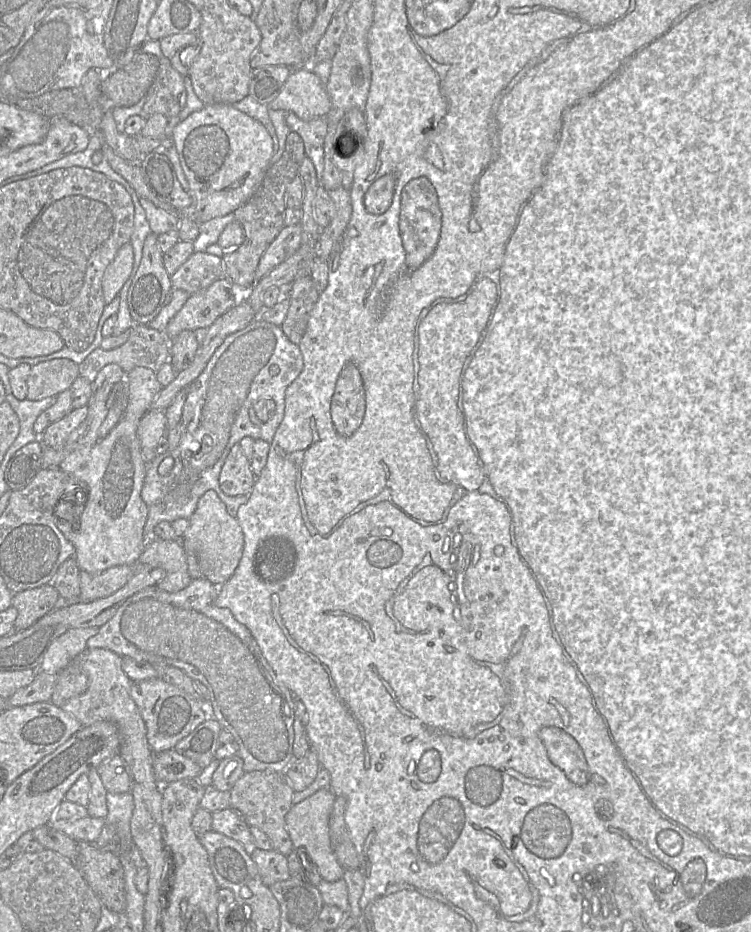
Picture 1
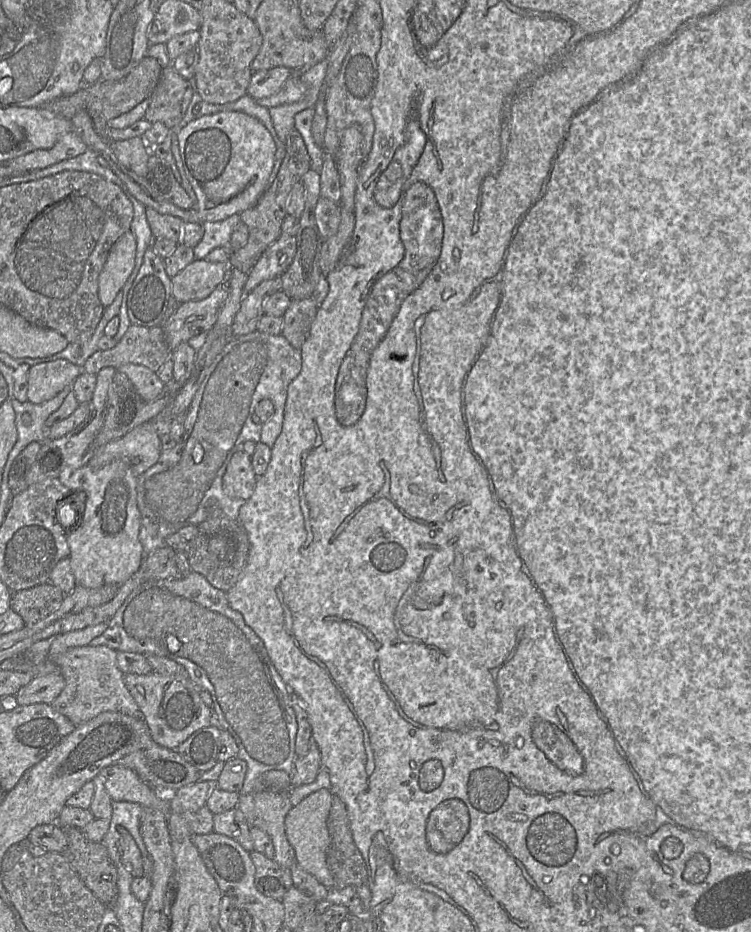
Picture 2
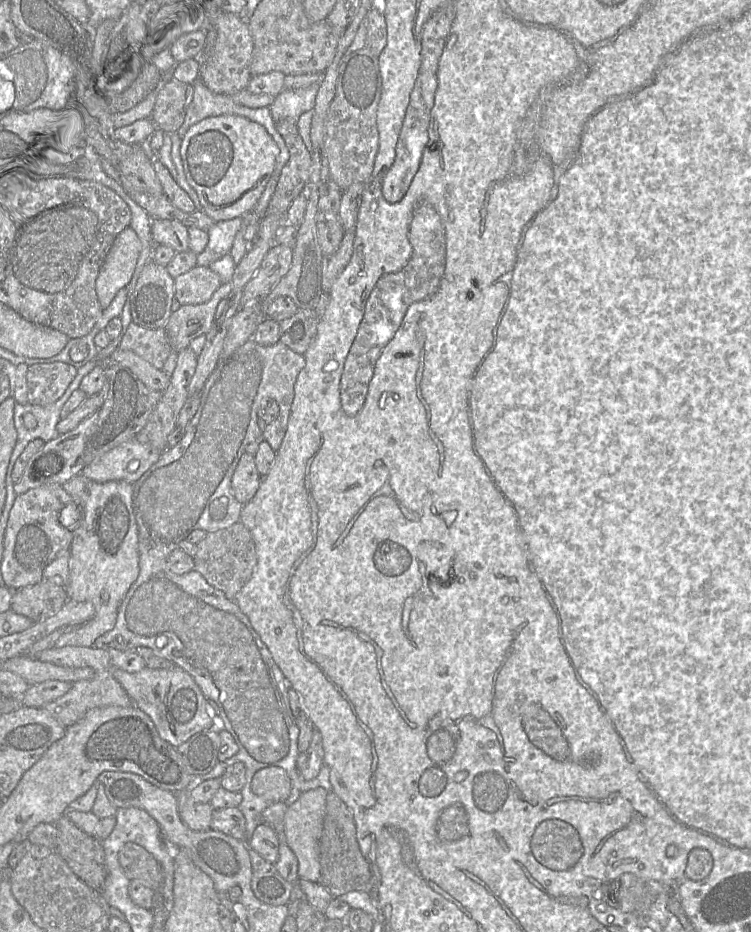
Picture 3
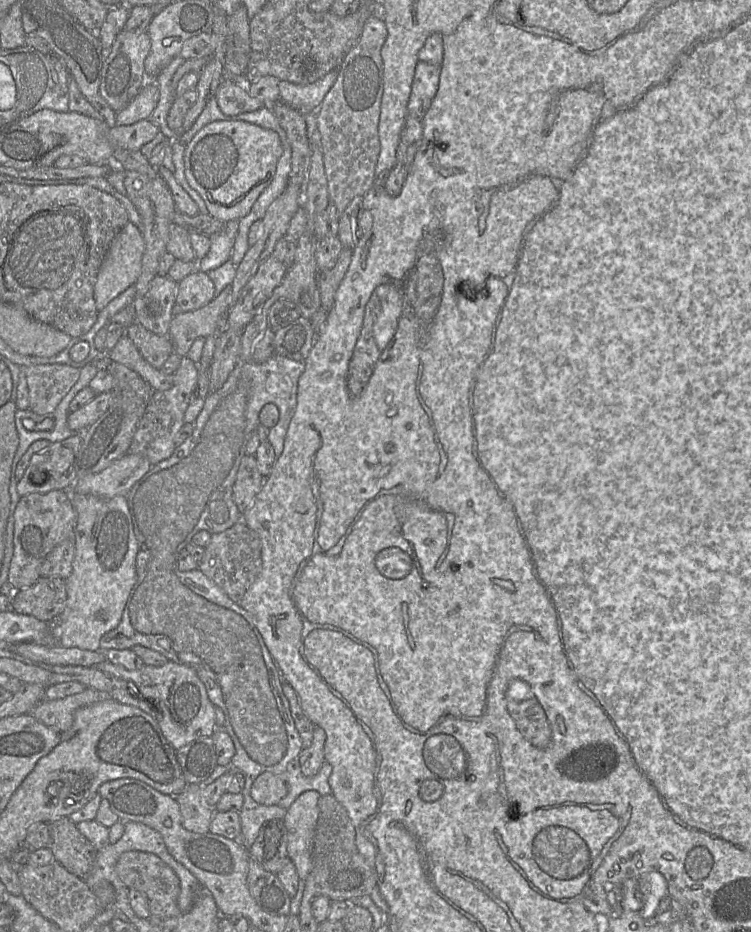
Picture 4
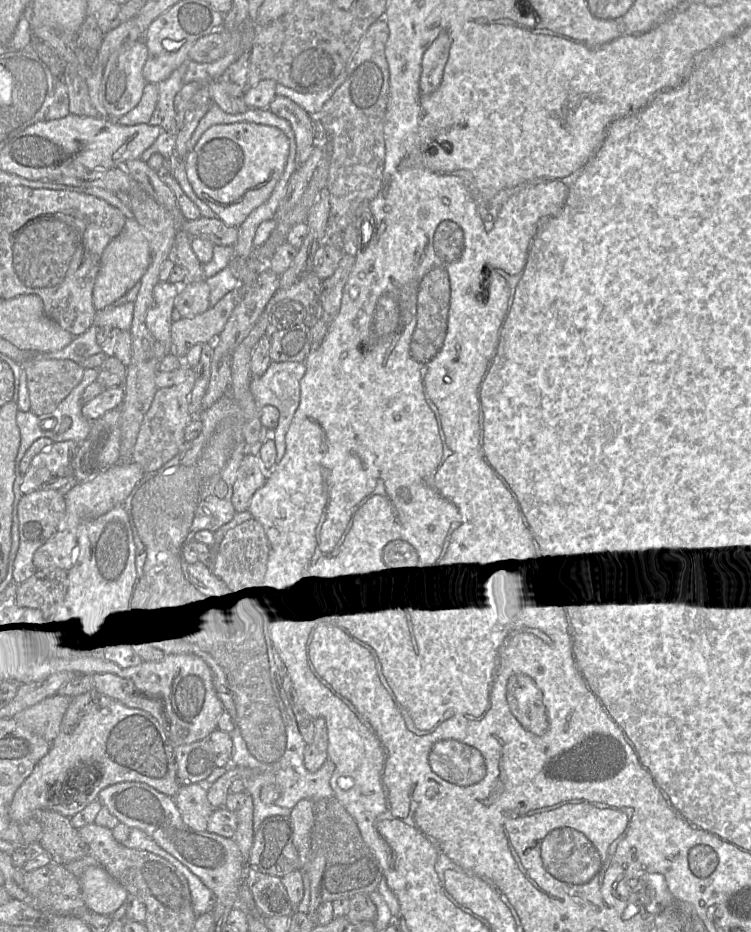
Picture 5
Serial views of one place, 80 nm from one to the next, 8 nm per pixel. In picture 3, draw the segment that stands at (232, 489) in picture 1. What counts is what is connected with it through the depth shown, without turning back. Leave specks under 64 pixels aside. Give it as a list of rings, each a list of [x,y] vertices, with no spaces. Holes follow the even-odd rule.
[[[244,453],[231,479],[232,495],[244,506],[255,496],[261,481],[262,477],[256,468],[254,455]]]

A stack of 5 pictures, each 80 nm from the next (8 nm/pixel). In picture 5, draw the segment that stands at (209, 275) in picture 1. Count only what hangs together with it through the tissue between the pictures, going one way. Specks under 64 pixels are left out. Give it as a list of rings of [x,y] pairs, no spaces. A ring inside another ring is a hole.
[[[206,280],[185,282],[180,285],[174,307],[178,309],[182,317],[194,317],[205,312],[209,307],[210,289]]]

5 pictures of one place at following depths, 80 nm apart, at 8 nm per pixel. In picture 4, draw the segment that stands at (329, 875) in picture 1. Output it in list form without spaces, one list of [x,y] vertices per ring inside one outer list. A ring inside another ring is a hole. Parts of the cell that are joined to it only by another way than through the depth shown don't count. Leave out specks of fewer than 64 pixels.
[[[315,790],[301,793],[286,810],[283,819],[287,832],[287,851],[301,880],[306,880],[312,867],[319,797],[320,794]]]

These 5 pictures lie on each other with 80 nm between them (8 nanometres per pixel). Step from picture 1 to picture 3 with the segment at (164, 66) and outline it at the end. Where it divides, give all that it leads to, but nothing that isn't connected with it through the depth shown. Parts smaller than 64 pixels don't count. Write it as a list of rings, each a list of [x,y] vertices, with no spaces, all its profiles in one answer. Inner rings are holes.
[[[174,77],[160,82],[150,119],[165,133],[178,132],[193,100],[193,86]]]

